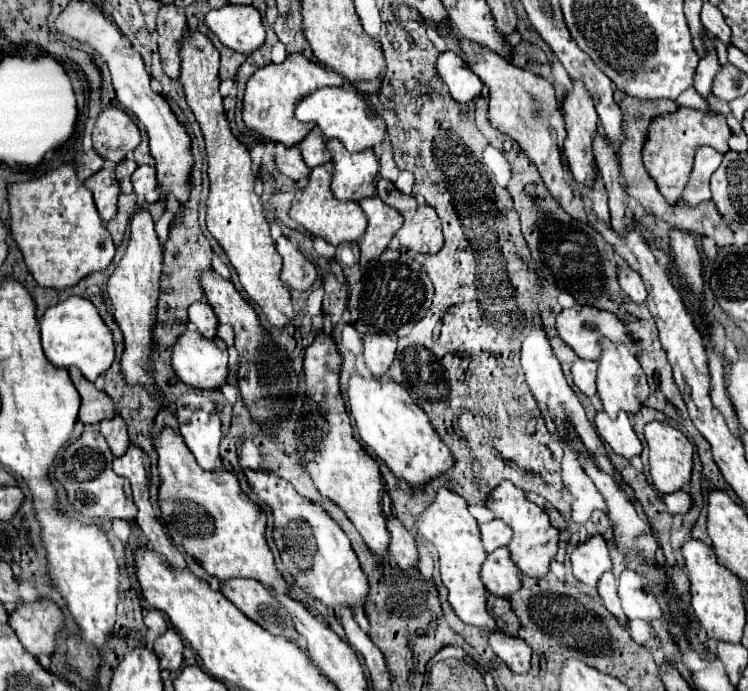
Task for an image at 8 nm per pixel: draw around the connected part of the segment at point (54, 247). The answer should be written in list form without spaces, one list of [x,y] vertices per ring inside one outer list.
[[[61,164],[41,178],[9,184],[7,188],[13,240],[39,286],[53,290],[71,288],[89,274],[101,272],[111,264],[115,244],[97,214],[91,192],[77,178],[73,164]]]

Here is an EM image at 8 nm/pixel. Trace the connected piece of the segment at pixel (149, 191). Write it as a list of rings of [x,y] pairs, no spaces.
[[[147,164],[137,166],[137,170],[131,176],[131,182],[133,182],[133,192],[145,202],[161,200],[161,196],[157,194],[157,176],[153,166],[147,166]]]

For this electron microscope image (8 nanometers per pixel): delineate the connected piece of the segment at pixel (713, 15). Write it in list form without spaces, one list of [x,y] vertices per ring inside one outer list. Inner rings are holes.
[[[705,2],[703,10],[701,10],[701,22],[703,22],[703,26],[707,30],[711,30],[713,34],[717,34],[725,46],[731,44],[731,28],[725,24],[723,14],[719,12],[719,8],[715,8],[713,4]]]

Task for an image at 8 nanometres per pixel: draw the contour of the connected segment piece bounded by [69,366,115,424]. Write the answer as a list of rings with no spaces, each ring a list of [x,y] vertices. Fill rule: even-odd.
[[[75,366],[69,368],[69,374],[71,374],[71,380],[73,380],[75,388],[81,394],[79,420],[83,424],[99,424],[101,420],[107,420],[107,418],[115,416],[113,400],[105,392],[97,390],[89,380],[85,380]]]

